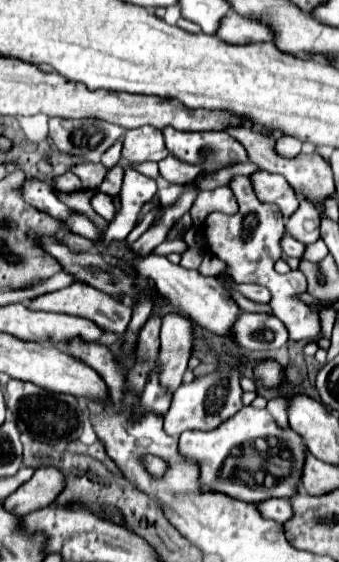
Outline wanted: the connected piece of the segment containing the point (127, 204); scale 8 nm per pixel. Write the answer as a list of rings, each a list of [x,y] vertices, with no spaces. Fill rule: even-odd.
[[[125,167],[125,181],[119,193],[121,209],[115,219],[109,223],[107,231],[109,237],[127,237],[131,229],[137,225],[141,207],[149,203],[157,195],[157,185],[151,177],[145,177],[131,167]]]

